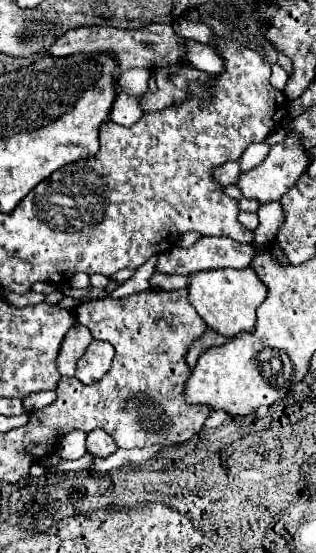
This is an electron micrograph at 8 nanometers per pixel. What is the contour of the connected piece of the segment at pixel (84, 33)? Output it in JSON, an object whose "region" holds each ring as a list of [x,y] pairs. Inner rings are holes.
{"region":[[[148,24],[138,30],[118,30],[110,26],[92,26],[92,28],[76,28],[66,32],[56,40],[56,44],[50,48],[50,54],[56,58],[82,54],[82,52],[104,52],[116,58],[118,68],[130,70],[130,68],[160,68],[182,62],[184,56],[184,38],[180,38],[170,24]]]}

